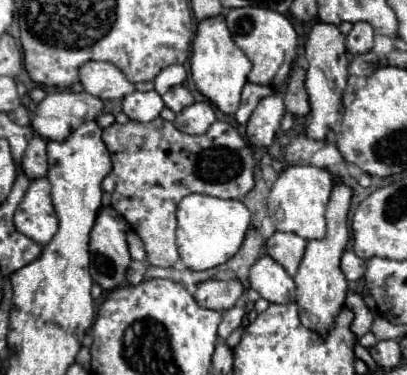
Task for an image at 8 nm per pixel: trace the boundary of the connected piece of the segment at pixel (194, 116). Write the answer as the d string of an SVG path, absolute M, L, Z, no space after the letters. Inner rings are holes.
M192 103L188 107L184 107L178 115L176 115L176 127L180 127L180 131L190 133L190 135L202 135L204 131L208 131L208 127L216 121L214 109L210 107L210 103Z

